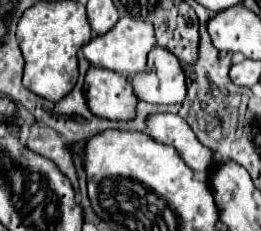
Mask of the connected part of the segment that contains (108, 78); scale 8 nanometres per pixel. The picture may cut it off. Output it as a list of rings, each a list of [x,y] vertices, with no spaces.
[[[94,65],[86,71],[84,95],[90,111],[106,119],[130,119],[138,103],[126,77]]]

